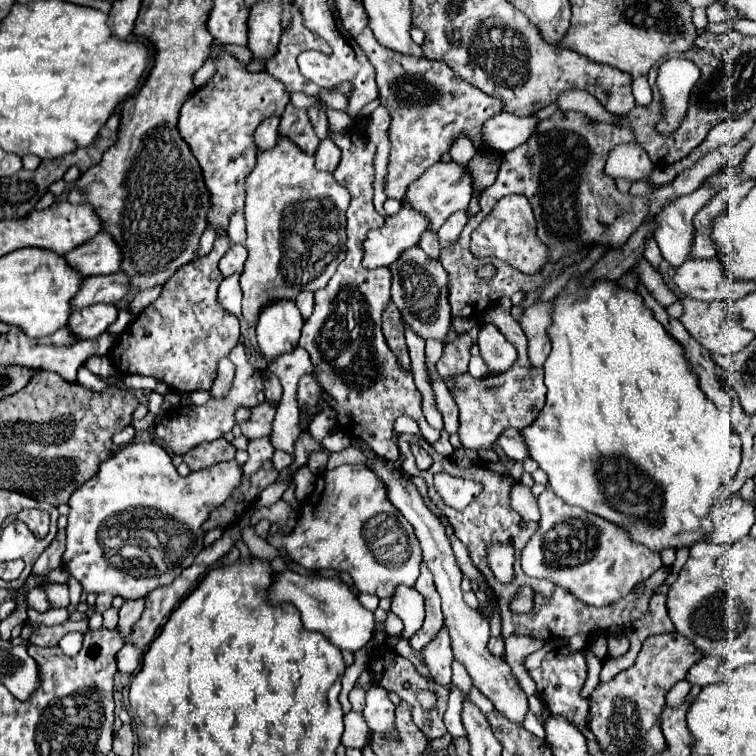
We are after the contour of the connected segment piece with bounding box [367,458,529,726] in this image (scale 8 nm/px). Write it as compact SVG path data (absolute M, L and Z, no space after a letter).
M375 458L367 464L389 488L389 500L393 502L393 506L413 524L415 528L415 536L419 538L421 542L421 548L423 548L423 558L427 560L427 568L431 570L433 574L433 580L435 580L435 586L437 586L437 592L441 596L441 606L443 606L443 616L445 616L445 624L449 628L449 634L451 634L451 644L453 644L453 656L455 660L459 660L473 684L493 702L495 710L503 712L511 722L515 724L523 724L523 718L525 714L529 712L529 705L526 694L517 684L517 680L513 678L511 674L511 668L507 666L507 662L501 658L501 656L493 656L485 642L489 640L489 622L473 608L469 608L463 600L463 592L459 588L461 580L463 580L463 574L457 566L457 560L455 560L455 554L451 550L451 542L445 534L445 528L439 524L439 520L433 516L433 512L425 506L419 490L415 488L415 484L405 478L403 474L399 472L393 472L397 466L401 466L401 462L387 462L383 458Z

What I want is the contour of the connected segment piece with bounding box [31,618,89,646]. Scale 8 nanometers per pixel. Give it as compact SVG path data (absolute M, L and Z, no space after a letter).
M79 620L79 622L63 622L59 626L35 626L37 632L31 636L31 644L35 646L57 646L59 640L67 634L67 632L73 632L73 630L79 630L79 632L87 632L87 620Z

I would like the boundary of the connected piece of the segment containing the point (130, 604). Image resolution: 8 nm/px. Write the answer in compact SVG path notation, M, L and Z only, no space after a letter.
M125 600L123 608L119 610L119 626L117 626L121 636L129 636L131 634L131 628L139 620L143 608L145 608L143 600Z

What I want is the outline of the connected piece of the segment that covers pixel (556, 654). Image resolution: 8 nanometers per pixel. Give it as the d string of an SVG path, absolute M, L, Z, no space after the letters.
M559 648L559 650L551 650L539 668L531 670L531 678L537 684L537 690L547 706L547 710L553 716L567 716L567 720L571 720L571 724L577 730L585 730L589 728L589 700L585 700L581 696L581 690L585 686L587 680L587 664L583 658L583 652L573 652L569 648Z

